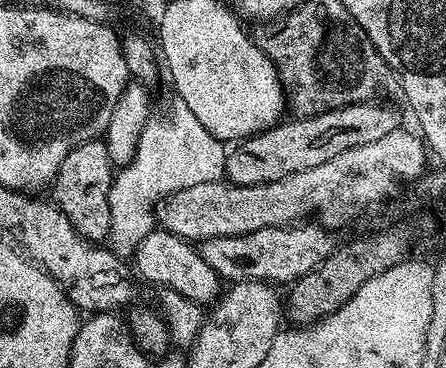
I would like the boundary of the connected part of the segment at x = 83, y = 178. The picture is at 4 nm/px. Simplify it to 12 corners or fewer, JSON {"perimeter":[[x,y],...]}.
{"perimeter":[[103,140],[62,161],[51,200],[92,242],[109,236],[114,166]]}

